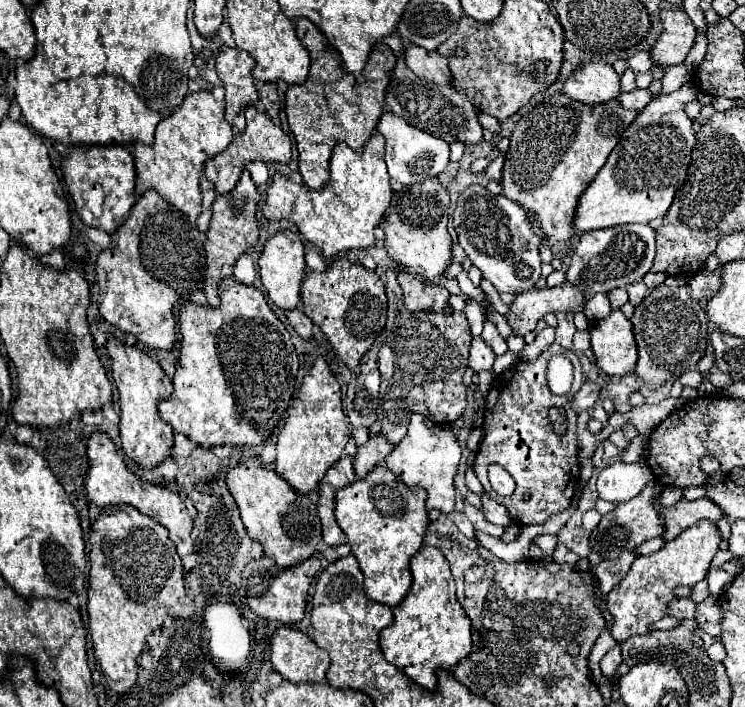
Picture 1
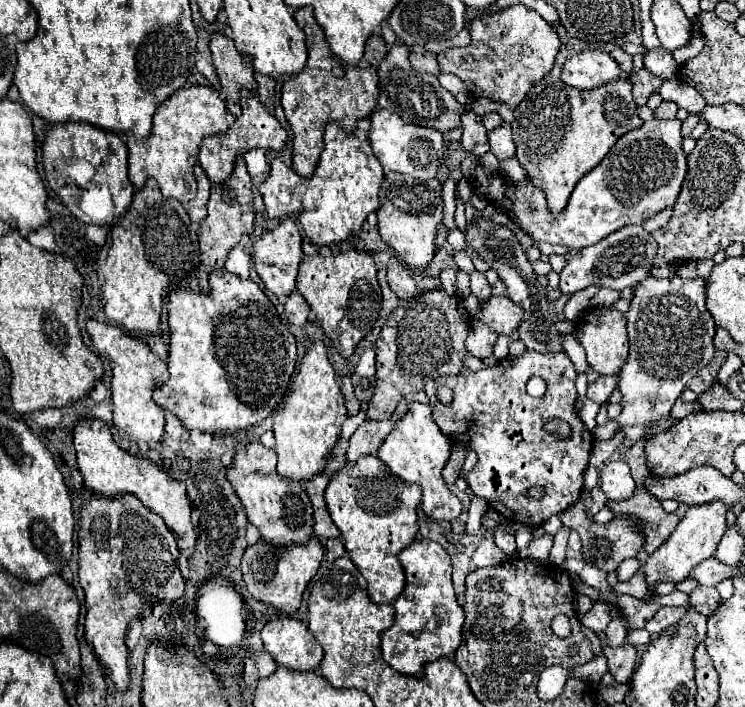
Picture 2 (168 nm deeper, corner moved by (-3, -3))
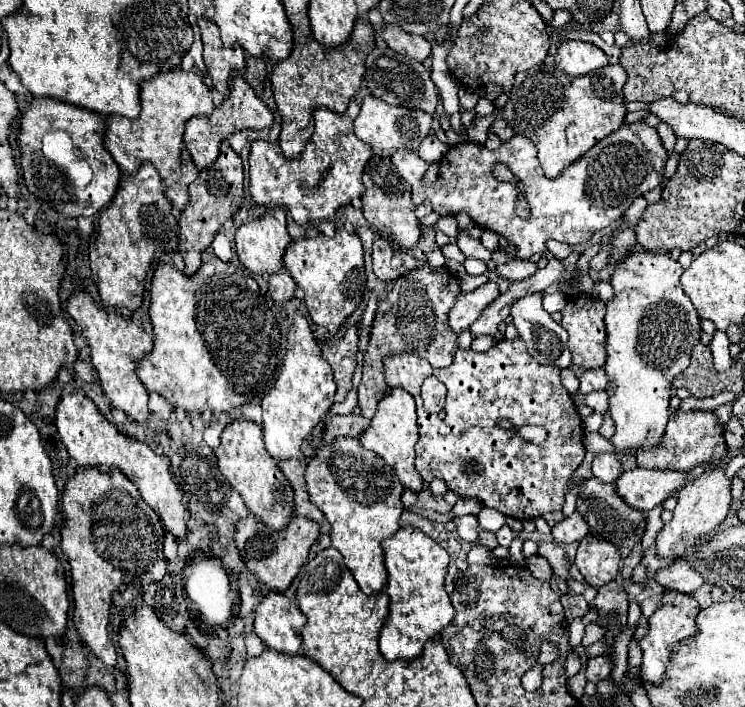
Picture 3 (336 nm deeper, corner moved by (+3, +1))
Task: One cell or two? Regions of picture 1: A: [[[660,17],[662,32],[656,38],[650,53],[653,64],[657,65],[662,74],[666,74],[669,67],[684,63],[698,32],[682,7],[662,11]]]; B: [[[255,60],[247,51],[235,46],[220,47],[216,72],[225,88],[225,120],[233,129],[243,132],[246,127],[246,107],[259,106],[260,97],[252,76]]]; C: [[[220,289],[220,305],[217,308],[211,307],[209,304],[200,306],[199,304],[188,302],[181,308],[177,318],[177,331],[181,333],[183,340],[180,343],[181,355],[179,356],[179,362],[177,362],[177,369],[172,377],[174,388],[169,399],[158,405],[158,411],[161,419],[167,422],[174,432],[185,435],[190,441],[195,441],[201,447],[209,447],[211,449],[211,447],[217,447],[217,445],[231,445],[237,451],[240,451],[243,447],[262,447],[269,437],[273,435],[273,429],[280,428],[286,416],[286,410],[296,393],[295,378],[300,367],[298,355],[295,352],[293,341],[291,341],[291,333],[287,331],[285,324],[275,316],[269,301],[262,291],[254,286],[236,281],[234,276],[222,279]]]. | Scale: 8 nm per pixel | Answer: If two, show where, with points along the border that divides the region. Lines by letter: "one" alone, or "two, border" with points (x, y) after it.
A: one
B: one
C: one

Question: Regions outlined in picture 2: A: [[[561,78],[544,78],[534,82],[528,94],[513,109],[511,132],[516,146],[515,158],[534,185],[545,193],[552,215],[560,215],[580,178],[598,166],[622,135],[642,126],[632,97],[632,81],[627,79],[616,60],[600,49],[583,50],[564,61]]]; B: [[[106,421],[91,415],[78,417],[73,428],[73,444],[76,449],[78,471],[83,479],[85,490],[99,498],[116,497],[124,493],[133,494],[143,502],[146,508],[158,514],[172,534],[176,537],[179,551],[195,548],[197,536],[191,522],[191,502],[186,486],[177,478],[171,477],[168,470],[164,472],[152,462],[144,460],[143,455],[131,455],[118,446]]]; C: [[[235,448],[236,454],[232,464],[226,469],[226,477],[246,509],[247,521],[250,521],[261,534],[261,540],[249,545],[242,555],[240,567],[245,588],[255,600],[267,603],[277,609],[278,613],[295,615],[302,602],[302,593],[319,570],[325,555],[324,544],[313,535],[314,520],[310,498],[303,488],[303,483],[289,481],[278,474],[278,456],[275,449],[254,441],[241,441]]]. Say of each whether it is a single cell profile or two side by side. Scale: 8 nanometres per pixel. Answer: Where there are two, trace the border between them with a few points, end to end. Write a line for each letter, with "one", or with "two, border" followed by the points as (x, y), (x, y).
A: two, border (622, 74), (614, 80), (607, 81), (591, 89), (578, 89), (560, 79)
B: one
C: two, border (312, 534), (303, 543), (288, 543), (285, 545), (275, 545), (263, 538), (261, 539)

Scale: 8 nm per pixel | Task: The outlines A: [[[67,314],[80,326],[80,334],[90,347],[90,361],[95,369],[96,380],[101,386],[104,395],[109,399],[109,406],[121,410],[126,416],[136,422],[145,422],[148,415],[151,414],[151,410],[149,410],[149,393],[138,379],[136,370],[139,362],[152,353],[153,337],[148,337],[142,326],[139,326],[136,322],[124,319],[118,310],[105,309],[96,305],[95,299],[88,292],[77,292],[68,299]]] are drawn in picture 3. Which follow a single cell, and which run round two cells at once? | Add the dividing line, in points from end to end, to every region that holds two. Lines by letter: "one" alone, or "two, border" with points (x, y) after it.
A: one

